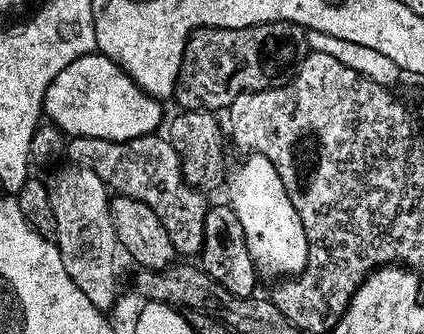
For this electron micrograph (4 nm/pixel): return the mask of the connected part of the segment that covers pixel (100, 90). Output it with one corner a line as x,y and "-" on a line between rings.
99,51
90,52
87,56
78,58
50,82
44,95
43,115
55,124
61,132
69,137
89,136
90,138
106,138
107,140
133,140
139,136
151,136
157,131
160,119
164,116
165,105
147,96
143,90
119,68
109,56

